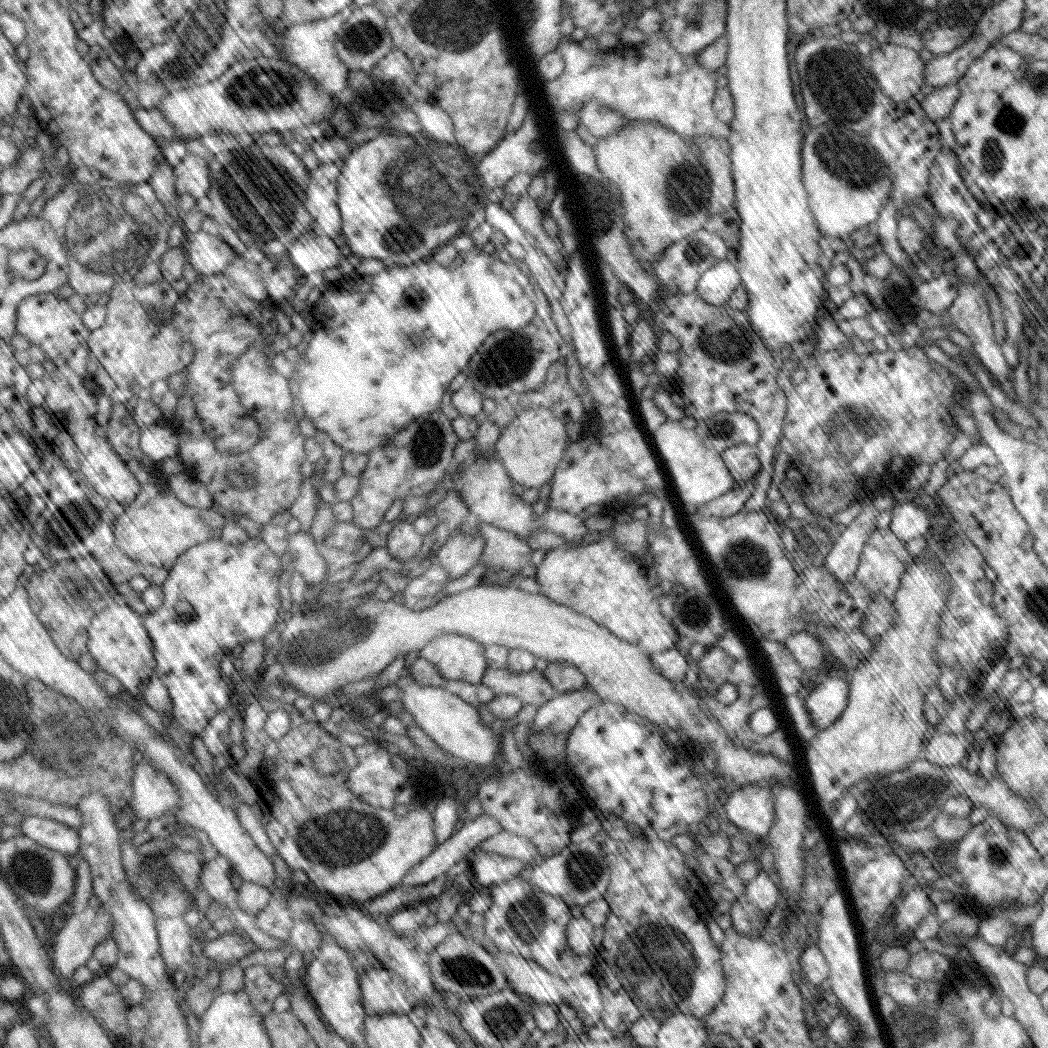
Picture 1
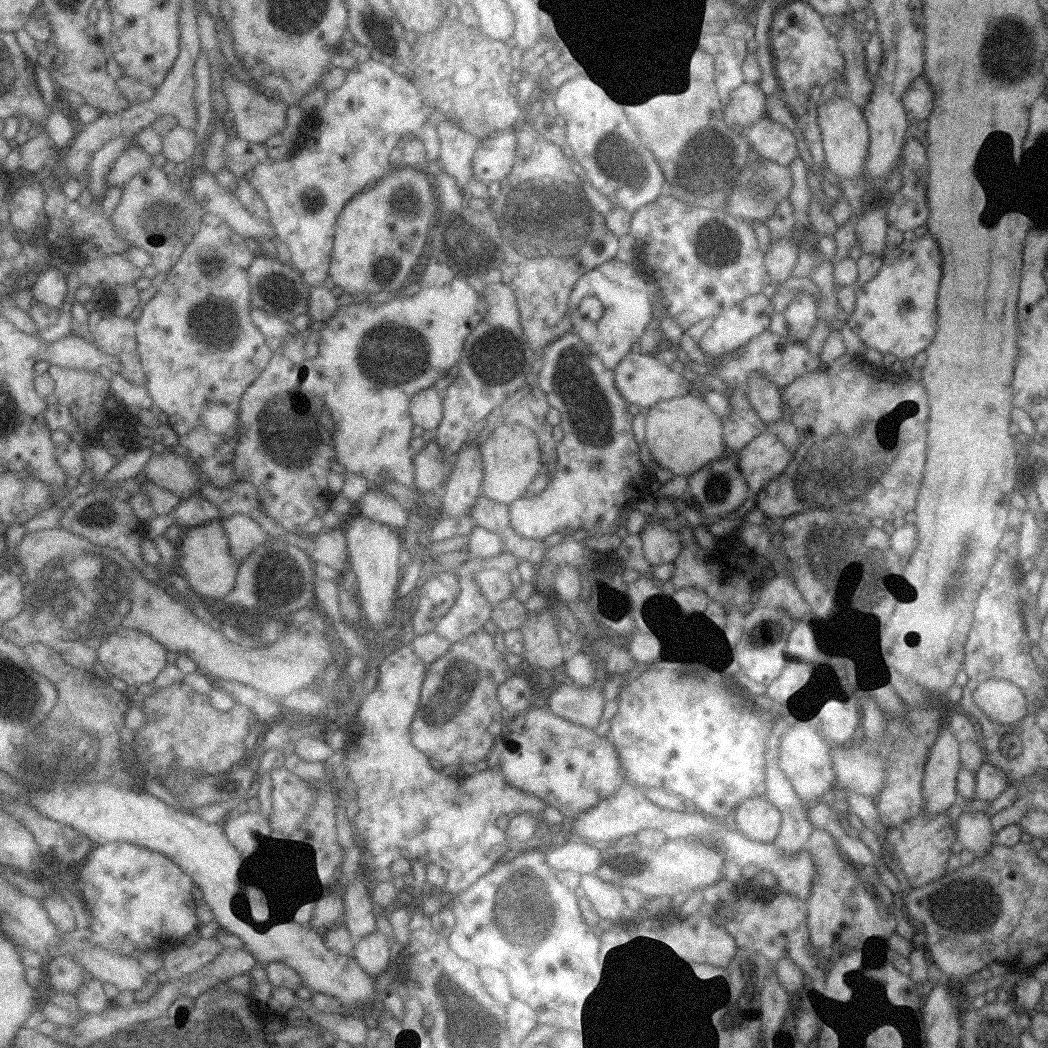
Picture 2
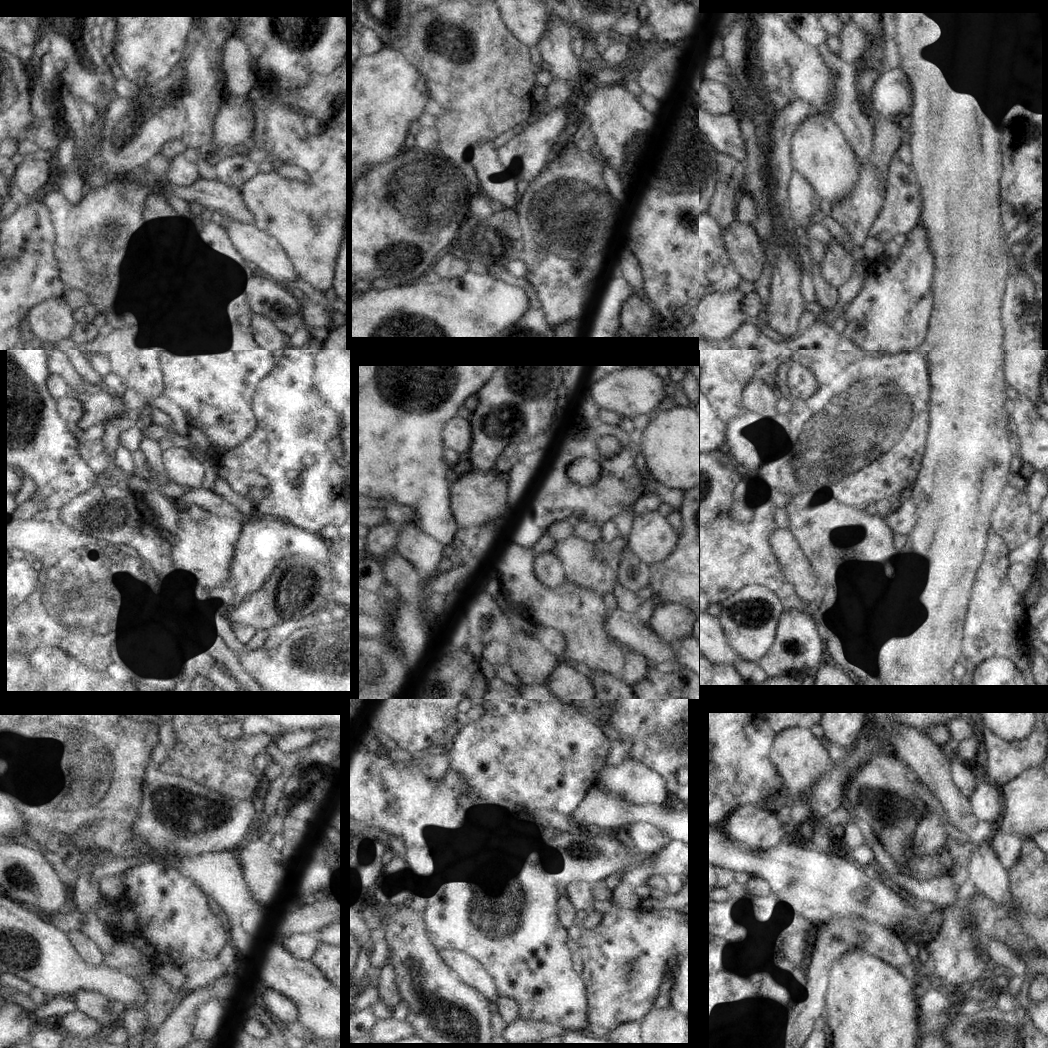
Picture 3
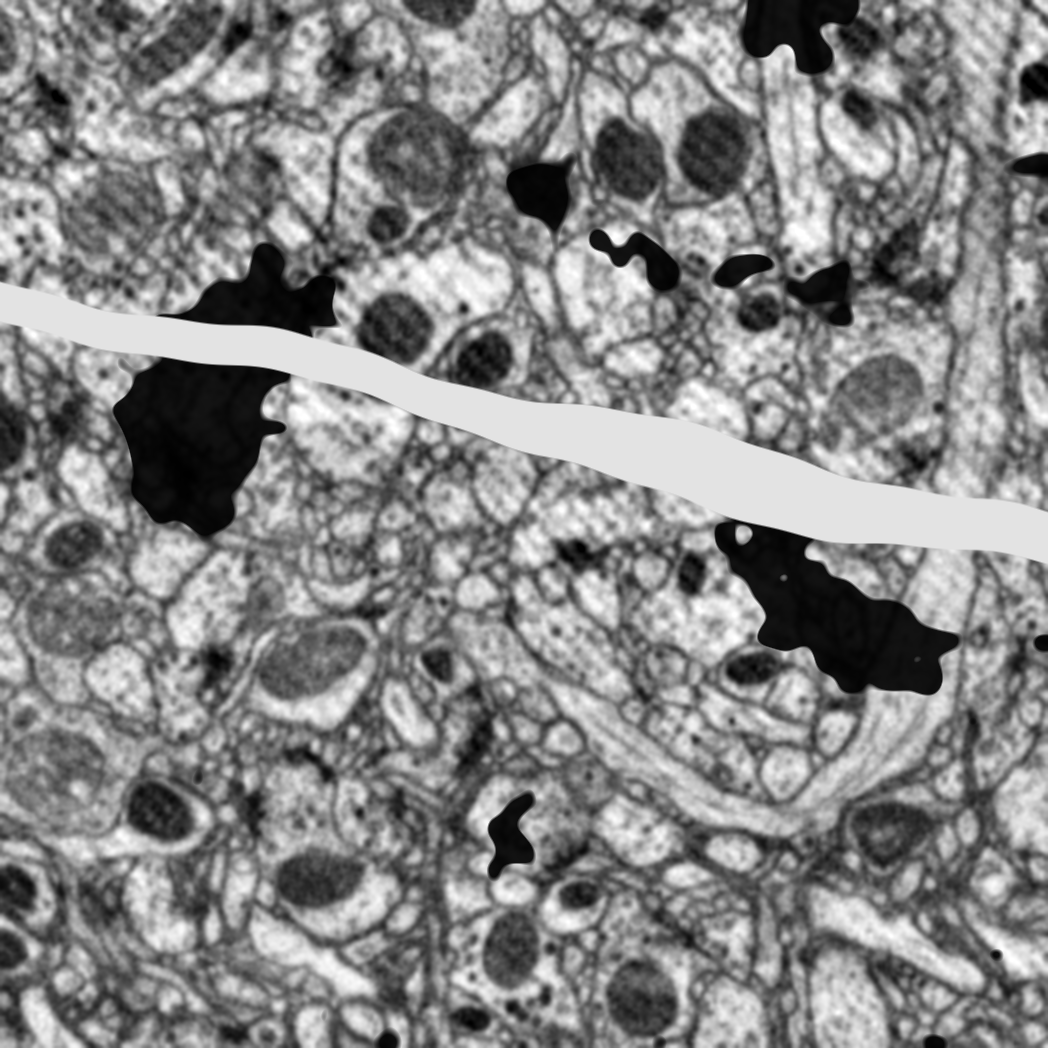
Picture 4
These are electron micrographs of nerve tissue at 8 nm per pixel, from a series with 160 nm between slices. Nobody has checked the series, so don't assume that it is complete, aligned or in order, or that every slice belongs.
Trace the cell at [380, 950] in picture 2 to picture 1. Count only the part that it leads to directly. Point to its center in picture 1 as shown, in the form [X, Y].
[384, 994]

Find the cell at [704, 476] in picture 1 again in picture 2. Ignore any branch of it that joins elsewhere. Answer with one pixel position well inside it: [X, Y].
[682, 434]

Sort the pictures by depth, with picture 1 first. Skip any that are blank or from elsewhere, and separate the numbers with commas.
1, 4, 3, 2

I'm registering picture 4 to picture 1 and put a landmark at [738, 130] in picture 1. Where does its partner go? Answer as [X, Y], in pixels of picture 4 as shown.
[760, 98]

